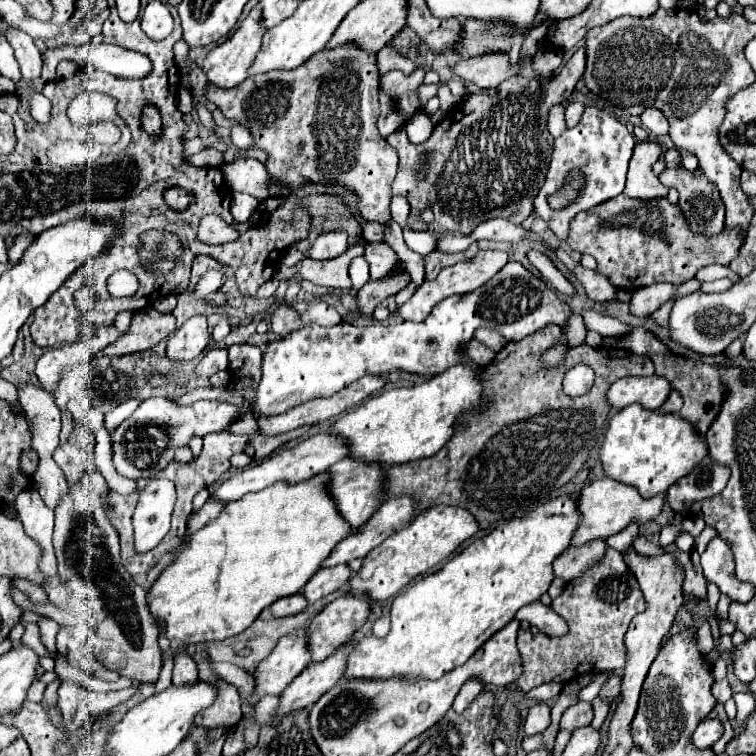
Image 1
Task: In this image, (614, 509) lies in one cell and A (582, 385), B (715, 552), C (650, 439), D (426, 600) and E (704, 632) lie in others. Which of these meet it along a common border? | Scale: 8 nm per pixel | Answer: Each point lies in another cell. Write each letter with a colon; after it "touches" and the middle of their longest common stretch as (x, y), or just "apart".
A: apart
B: apart
C: touches (634, 488)
D: touches (578, 520)
E: apart

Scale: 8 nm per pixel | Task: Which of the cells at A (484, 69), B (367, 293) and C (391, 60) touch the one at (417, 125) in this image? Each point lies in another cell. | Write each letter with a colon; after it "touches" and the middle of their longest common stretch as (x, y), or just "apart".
A: apart
B: apart
C: apart

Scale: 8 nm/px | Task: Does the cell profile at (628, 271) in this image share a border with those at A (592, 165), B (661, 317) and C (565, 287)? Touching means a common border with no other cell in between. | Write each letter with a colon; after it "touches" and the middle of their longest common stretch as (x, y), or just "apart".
A: touches (589, 209)
B: apart
C: apart

